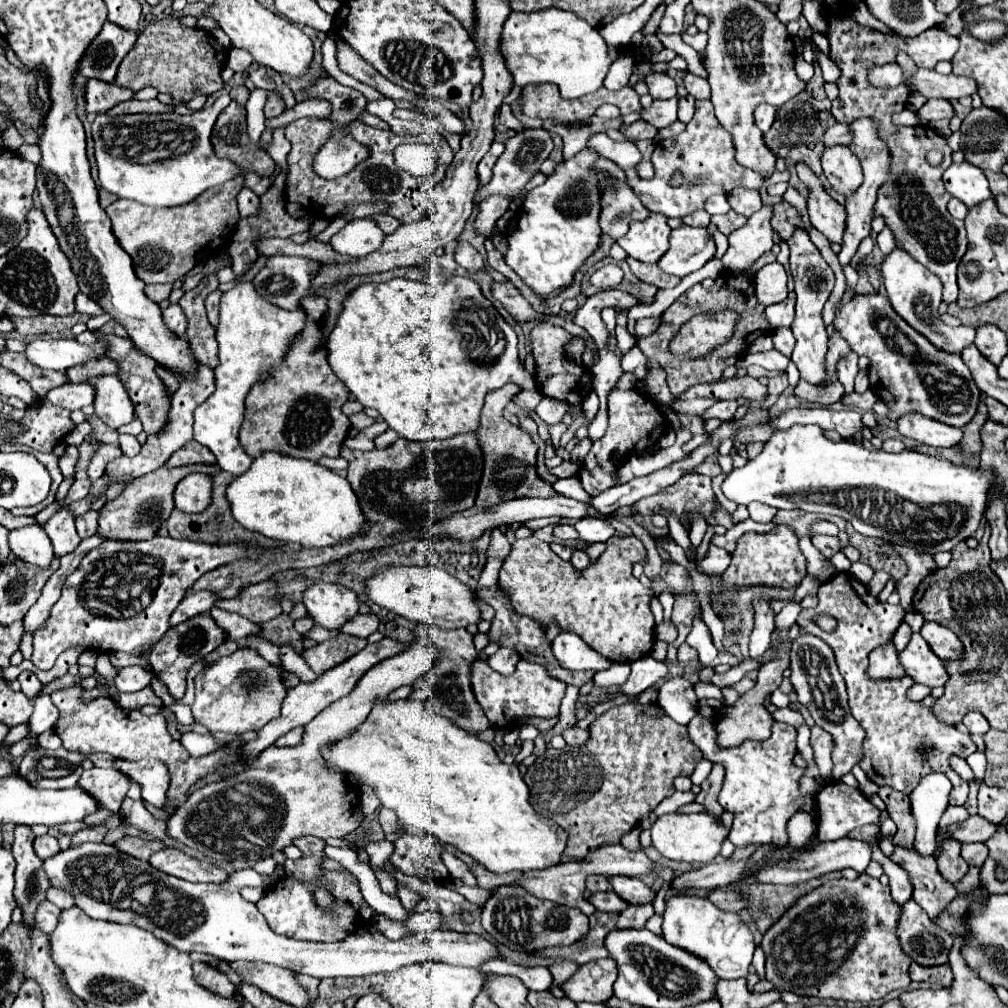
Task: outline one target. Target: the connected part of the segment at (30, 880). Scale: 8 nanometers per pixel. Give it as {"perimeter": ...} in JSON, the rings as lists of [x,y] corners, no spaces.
{"perimeter":[[[15,826],[13,840],[13,858],[17,862],[15,868],[15,900],[23,910],[23,922],[33,926],[33,914],[39,900],[45,900],[45,892],[51,886],[45,872],[41,870],[41,858],[33,850],[35,834],[31,826]]]}

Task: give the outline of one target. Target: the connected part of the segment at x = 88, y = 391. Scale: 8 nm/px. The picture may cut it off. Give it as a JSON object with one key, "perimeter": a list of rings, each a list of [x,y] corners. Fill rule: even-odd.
{"perimeter":[[[63,384],[53,388],[47,394],[47,400],[67,410],[79,410],[93,402],[93,388],[89,384]]]}

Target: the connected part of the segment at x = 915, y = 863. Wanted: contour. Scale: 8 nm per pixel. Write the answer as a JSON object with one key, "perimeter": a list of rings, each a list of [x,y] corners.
{"perimeter":[[[895,844],[891,860],[909,874],[913,900],[929,914],[929,918],[935,918],[957,896],[953,884],[943,880],[939,874],[935,856],[919,856],[919,852],[915,852],[915,846],[907,848]]]}

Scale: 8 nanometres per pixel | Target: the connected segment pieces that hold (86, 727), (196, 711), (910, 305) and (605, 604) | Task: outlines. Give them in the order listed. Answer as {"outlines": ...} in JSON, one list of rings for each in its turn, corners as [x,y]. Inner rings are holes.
{"outlines":[[[[79,686],[55,690],[55,694],[51,694],[53,704],[59,708],[59,720],[55,724],[55,734],[59,734],[59,738],[63,740],[63,746],[69,752],[79,752],[79,754],[107,752],[121,760],[147,760],[147,758],[163,760],[163,764],[167,764],[167,770],[171,774],[165,804],[171,804],[171,812],[175,812],[181,804],[185,804],[187,792],[191,790],[195,782],[177,784],[175,772],[185,770],[185,766],[191,764],[193,756],[189,756],[187,750],[181,746],[181,742],[177,742],[167,732],[165,718],[161,714],[143,716],[139,710],[125,710],[119,704],[115,704],[115,700],[111,698],[95,698],[95,700],[85,702],[81,694],[83,690]],[[179,792],[185,792],[185,794],[179,794]]],[[[239,648],[195,676],[195,702],[191,706],[193,718],[209,732],[243,734],[247,730],[261,730],[267,722],[279,716],[279,706],[287,696],[283,676],[281,668],[263,660],[255,650]]],[[[895,248],[891,254],[885,256],[879,270],[883,276],[883,284],[885,284],[889,302],[895,308],[895,312],[909,326],[913,326],[917,332],[921,332],[925,338],[929,338],[931,344],[935,344],[937,348],[943,348],[947,352],[961,352],[965,346],[973,344],[975,328],[969,328],[969,326],[949,328],[947,324],[943,324],[939,320],[937,308],[941,304],[941,280],[937,276],[933,276],[927,268],[923,268],[923,264],[919,264],[915,258],[907,256],[907,252],[903,252],[901,248]]],[[[615,532],[607,550],[579,572],[571,562],[561,560],[549,544],[537,538],[515,540],[499,572],[499,588],[517,614],[539,622],[543,630],[557,622],[561,632],[575,632],[611,662],[633,662],[647,656],[653,646],[651,600],[655,594],[631,574],[631,566],[643,558],[645,548],[635,536]]]]}

